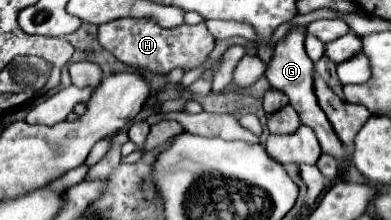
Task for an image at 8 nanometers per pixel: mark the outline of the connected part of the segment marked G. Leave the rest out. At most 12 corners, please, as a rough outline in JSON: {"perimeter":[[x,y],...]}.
{"perimeter":[[305,27],[275,45],[265,77],[289,97],[323,153],[347,165],[343,179],[367,183],[317,103]]}

